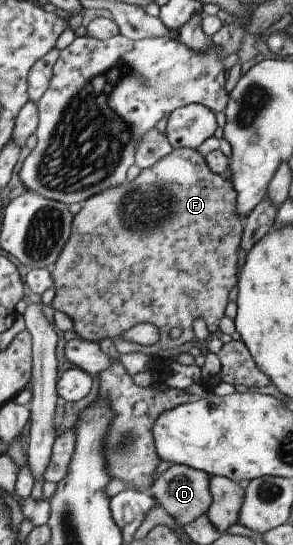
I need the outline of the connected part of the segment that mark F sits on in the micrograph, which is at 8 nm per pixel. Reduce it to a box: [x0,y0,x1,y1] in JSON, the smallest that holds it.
[50,147,243,355]

